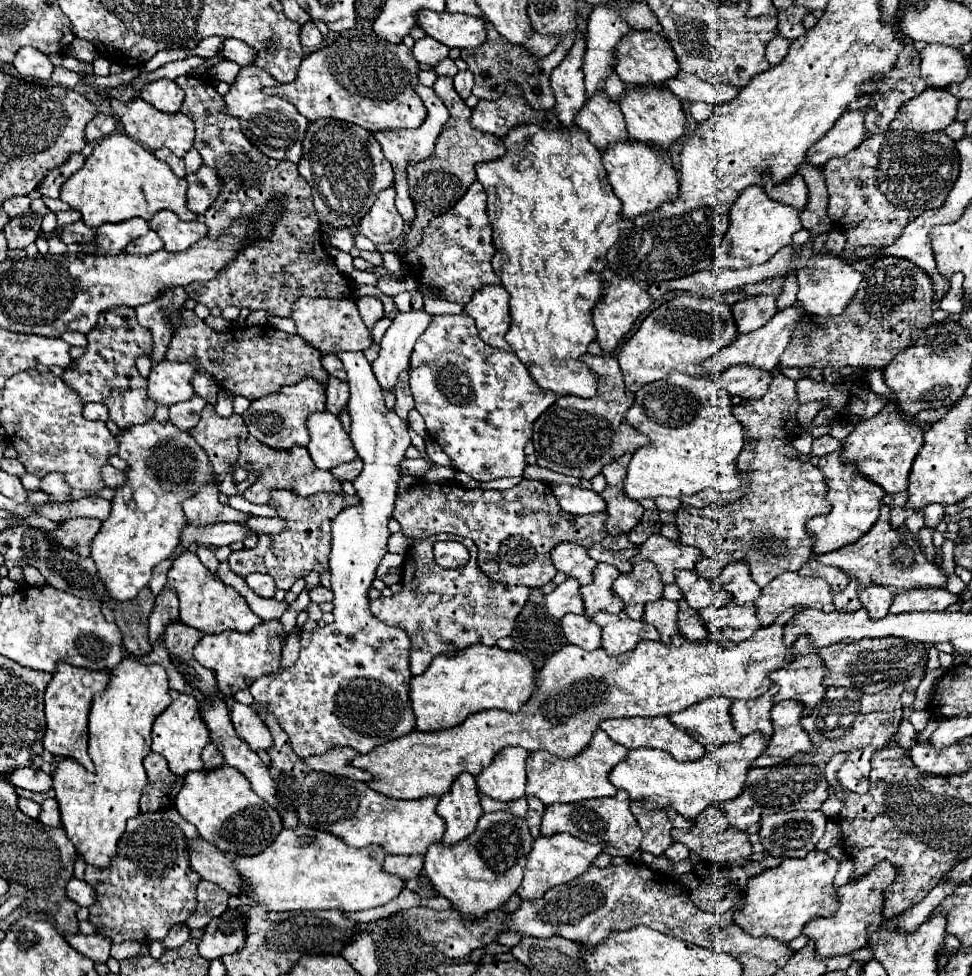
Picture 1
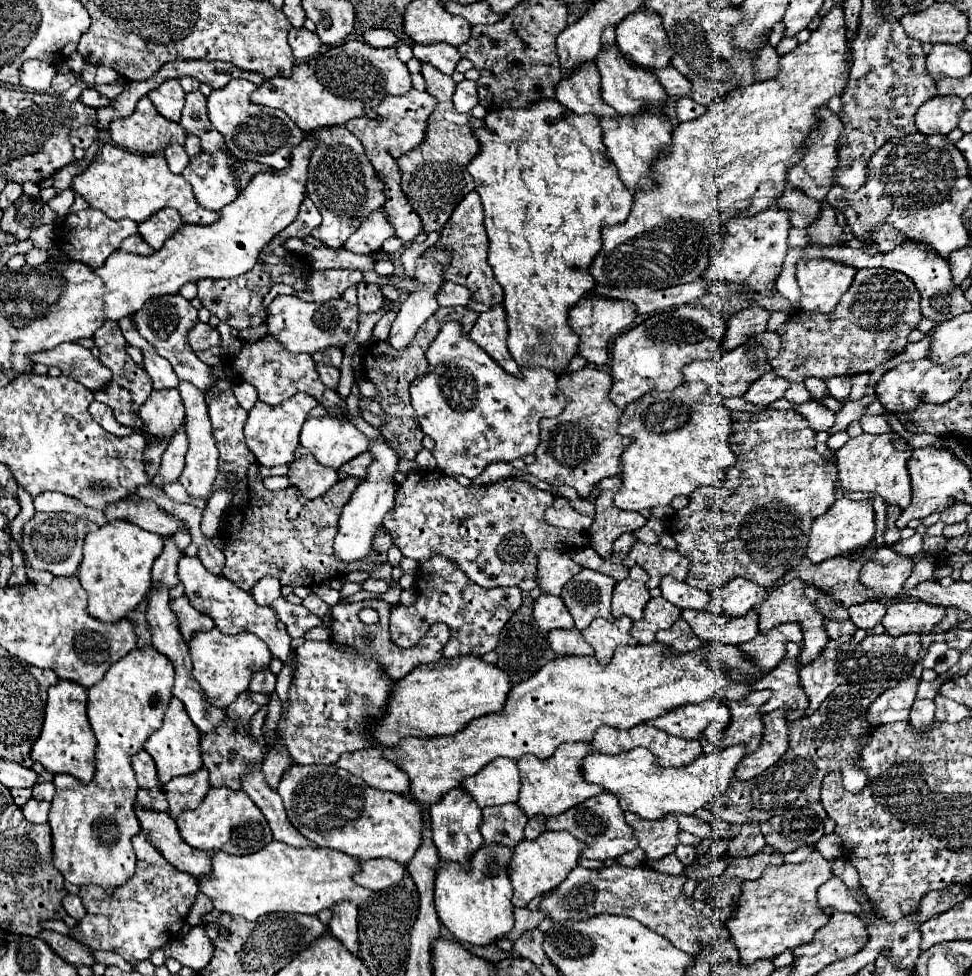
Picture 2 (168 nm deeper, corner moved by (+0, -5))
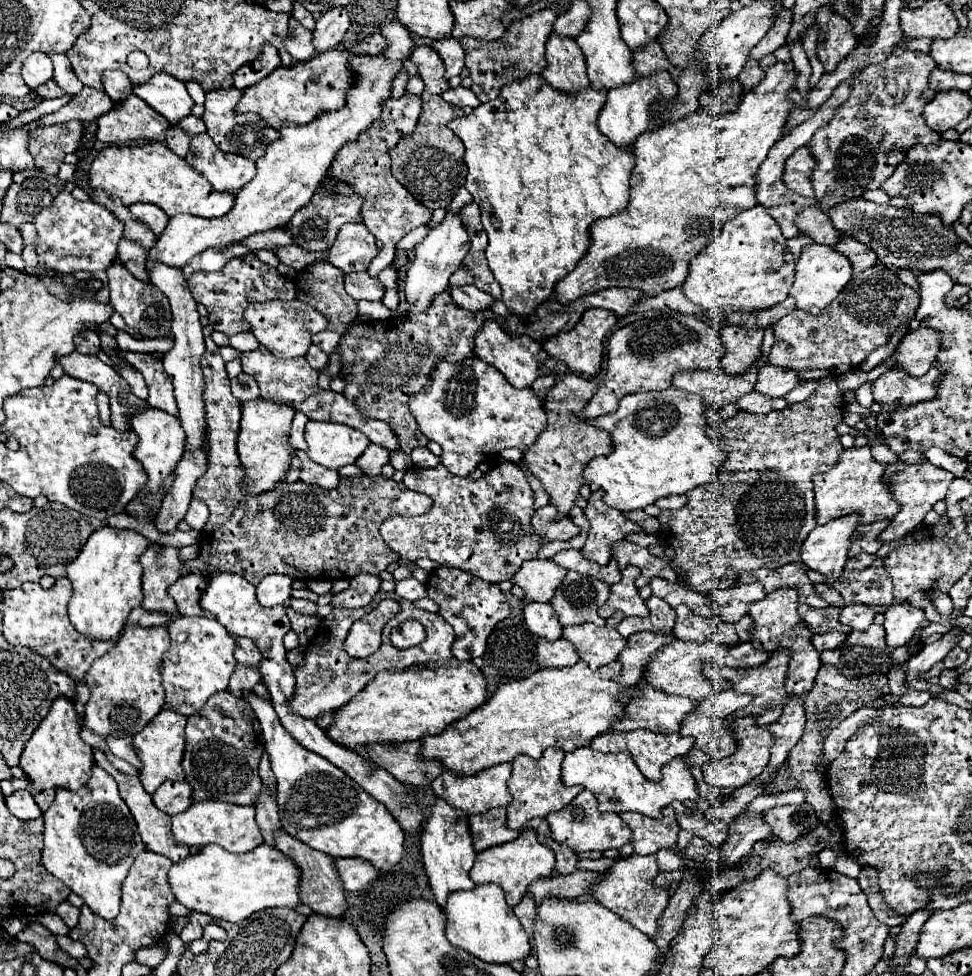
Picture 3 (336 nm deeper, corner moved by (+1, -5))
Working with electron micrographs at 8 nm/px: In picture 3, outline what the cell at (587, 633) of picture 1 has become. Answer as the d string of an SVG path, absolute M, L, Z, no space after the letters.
M540 639L536 645L536 661L538 667L570 667L578 661L578 653L566 639L556 639L556 641L546 641Z

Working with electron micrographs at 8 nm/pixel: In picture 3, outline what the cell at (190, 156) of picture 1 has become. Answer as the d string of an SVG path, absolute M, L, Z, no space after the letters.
M186 115L180 123L178 123L190 137L196 137L198 133L202 133L202 131L206 131L206 125L204 125L204 121L200 119L200 117L196 117L196 115Z

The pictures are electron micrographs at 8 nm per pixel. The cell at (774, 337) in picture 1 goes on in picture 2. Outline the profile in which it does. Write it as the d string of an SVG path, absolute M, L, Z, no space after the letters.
M763 331L755 337L749 337L743 345L739 345L733 351L723 353L717 361L693 361L683 367L685 381L703 381L709 385L709 393L719 399L727 397L741 397L753 381L763 377L765 373L771 373L771 359L781 351L781 341L777 331Z

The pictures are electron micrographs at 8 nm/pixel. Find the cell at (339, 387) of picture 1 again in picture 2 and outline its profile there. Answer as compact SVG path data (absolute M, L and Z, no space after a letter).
M321 363L321 365L317 365L317 371L319 371L319 379L323 381L323 385L327 385L329 389L337 389L337 385L339 385L339 369Z

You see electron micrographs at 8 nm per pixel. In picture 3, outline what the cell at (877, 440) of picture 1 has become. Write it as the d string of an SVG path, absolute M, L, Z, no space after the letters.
M852 447L844 449L844 453L838 457L838 463L826 471L826 473L816 473L812 477L814 481L814 493L816 493L816 521L820 525L850 515L858 513L860 523L868 525L880 519L892 519L898 513L898 503L894 503L888 485L882 481L886 465L876 463L870 447Z

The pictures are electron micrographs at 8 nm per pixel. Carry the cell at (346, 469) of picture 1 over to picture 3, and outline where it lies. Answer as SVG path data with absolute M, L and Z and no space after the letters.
M370 443L368 449L360 455L360 459L356 461L356 465L366 473L366 475L378 475L382 471L382 467L390 461L390 453L386 449L382 449L380 445Z

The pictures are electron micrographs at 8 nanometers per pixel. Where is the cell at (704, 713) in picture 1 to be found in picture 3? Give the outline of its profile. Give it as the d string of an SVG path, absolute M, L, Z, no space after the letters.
M644 681L638 683L638 689L642 689L642 693L626 701L626 709L622 717L618 717L614 731L648 729L654 733L678 733L682 719L696 709L696 701L654 691L654 687Z

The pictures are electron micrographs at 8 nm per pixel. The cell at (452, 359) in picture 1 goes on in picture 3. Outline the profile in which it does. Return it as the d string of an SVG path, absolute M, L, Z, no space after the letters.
M478 357L460 363L440 363L422 393L416 393L410 399L410 411L416 417L422 433L442 447L442 465L450 473L460 477L470 475L482 461L498 457L502 449L518 447L520 451L524 451L536 441L538 433L542 433L546 425L544 401L538 399L532 389L514 389L498 369Z

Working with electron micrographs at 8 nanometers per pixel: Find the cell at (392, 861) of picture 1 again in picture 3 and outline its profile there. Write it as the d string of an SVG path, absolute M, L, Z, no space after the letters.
M334 859L334 865L346 891L362 891L378 877L378 871L364 859Z

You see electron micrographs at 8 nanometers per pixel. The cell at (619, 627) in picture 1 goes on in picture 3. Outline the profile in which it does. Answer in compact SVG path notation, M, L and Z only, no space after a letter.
M618 611L612 617L606 619L604 627L598 627L594 623L582 623L582 625L570 625L564 627L562 639L570 641L580 655L582 661L588 663L590 669L598 669L618 657L618 653L626 647L626 639L616 631L616 625L624 619L624 615Z

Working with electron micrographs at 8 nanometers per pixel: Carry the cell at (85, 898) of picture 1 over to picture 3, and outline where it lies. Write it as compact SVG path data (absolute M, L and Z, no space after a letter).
M68 901L60 903L60 905L58 905L58 909L56 909L56 913L62 917L62 921L64 921L70 929L74 929L74 925L78 925L78 915L80 915L80 909L76 909L74 905L70 905Z

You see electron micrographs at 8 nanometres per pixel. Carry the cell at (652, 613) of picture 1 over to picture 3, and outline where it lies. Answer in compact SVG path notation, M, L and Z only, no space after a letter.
M660 597L646 599L648 615L646 617L624 617L618 625L618 633L638 633L638 631L654 631L654 633L670 633L676 623L676 611L662 601Z

